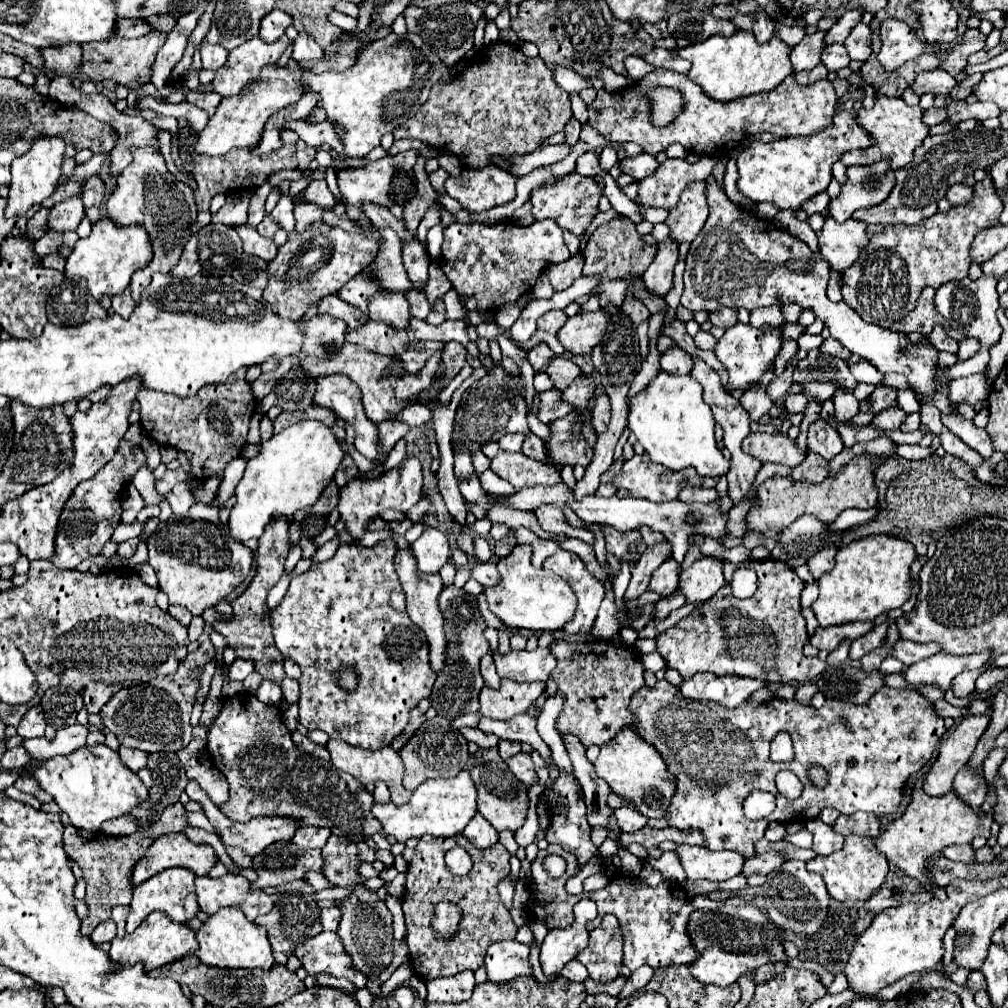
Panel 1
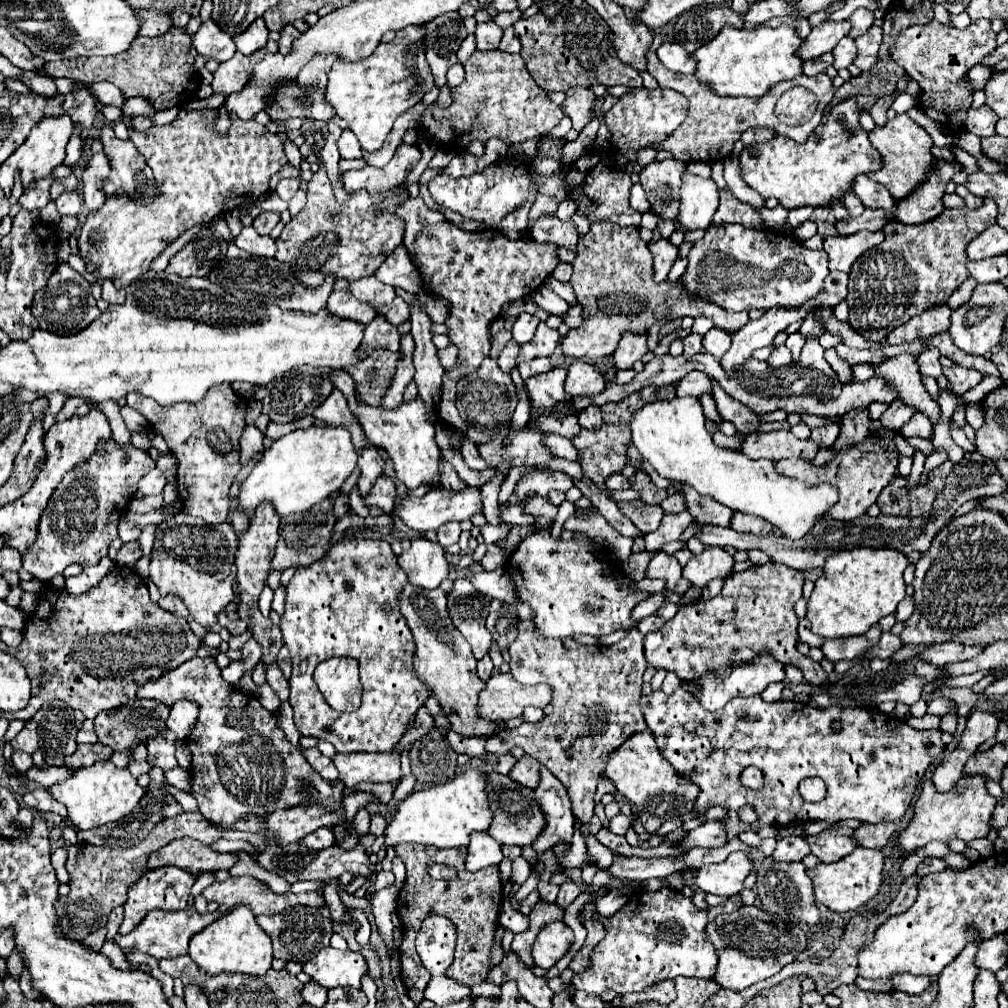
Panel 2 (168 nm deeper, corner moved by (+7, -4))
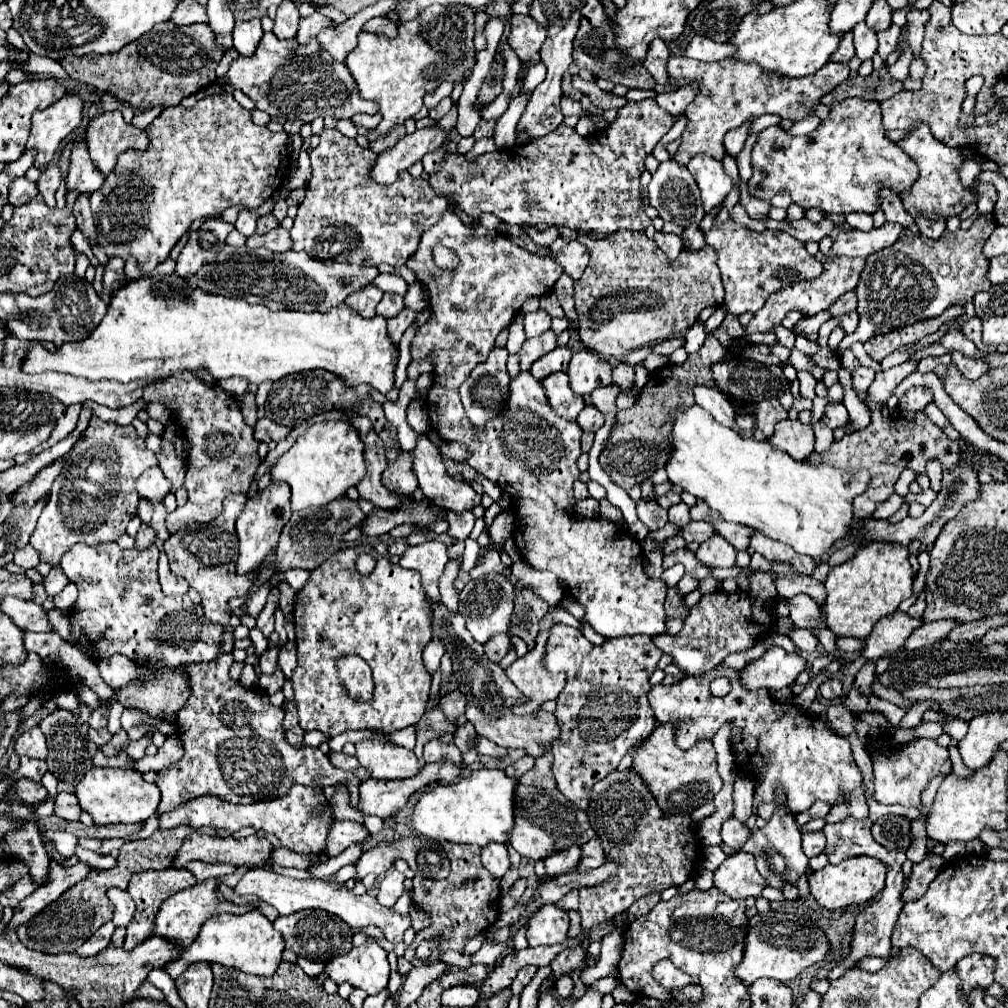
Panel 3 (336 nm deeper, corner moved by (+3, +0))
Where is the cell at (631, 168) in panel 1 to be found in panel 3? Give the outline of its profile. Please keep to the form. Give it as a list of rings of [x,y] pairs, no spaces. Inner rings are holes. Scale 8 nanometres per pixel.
[[[665,161],[659,165],[659,169],[653,173],[653,179],[649,183],[649,203],[659,211],[661,219],[677,223],[681,227],[697,225],[705,217],[705,209],[701,203],[699,187],[695,185],[693,175],[687,167],[681,167],[677,161]]]

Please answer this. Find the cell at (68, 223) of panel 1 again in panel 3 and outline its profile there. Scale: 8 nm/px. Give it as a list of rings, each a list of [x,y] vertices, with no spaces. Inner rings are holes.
[[[77,133],[73,143],[75,143],[75,147],[71,151],[67,189],[69,191],[77,189],[79,193],[85,193],[85,191],[93,193],[103,185],[105,175],[93,165],[91,157],[89,157],[87,143],[85,143],[85,133]]]

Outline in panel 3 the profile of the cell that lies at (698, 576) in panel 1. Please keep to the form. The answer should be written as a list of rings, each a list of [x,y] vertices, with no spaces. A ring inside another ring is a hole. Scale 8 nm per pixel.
[[[711,535],[697,549],[697,559],[701,559],[707,567],[733,567],[735,565],[735,547],[723,539],[721,535]]]

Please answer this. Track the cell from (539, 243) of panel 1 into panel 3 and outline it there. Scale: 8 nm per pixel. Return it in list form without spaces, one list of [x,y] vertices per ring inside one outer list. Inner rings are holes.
[[[447,205],[441,221],[425,231],[421,237],[421,245],[415,255],[407,259],[407,269],[417,275],[417,281],[423,283],[431,297],[433,317],[427,325],[419,327],[411,341],[411,357],[427,359],[433,355],[433,385],[427,393],[427,409],[429,421],[439,433],[443,441],[457,441],[467,447],[467,465],[471,465],[479,475],[495,483],[503,493],[509,495],[515,509],[515,543],[523,559],[539,569],[555,573],[567,587],[567,591],[587,609],[583,623],[589,623],[603,637],[621,637],[621,635],[663,635],[667,631],[667,615],[663,609],[667,585],[663,581],[655,581],[643,571],[643,549],[637,539],[633,539],[625,529],[605,519],[577,519],[575,517],[575,497],[573,497],[573,481],[579,479],[577,459],[581,455],[581,427],[577,421],[563,419],[553,413],[547,395],[543,391],[541,381],[537,381],[531,373],[517,375],[509,383],[509,399],[507,407],[493,419],[489,419],[483,427],[473,425],[463,411],[459,399],[459,385],[469,377],[469,373],[487,359],[489,351],[495,347],[497,335],[513,321],[521,305],[529,297],[541,297],[549,293],[555,281],[561,275],[561,269],[553,259],[539,257],[519,245],[515,245],[509,237],[499,231],[489,231],[485,227],[467,227],[453,205]],[[441,243],[457,251],[461,263],[453,271],[443,271],[433,263],[431,249]]]

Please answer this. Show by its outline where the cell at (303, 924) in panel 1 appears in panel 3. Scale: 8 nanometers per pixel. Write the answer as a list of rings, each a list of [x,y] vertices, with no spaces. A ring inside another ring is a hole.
[[[299,911],[295,915],[277,917],[273,927],[281,931],[287,949],[295,951],[301,957],[313,957],[313,961],[329,961],[351,949],[351,927],[347,923],[341,923],[337,915],[325,915],[325,911]]]

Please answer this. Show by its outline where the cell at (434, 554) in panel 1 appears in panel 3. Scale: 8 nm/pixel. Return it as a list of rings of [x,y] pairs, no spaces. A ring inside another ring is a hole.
[[[427,541],[415,547],[407,547],[405,553],[399,559],[399,565],[403,569],[415,569],[421,573],[421,581],[423,587],[429,595],[429,599],[433,603],[441,603],[441,595],[439,595],[439,587],[437,581],[443,575],[443,569],[447,565],[449,557],[447,557],[447,547],[439,541]]]

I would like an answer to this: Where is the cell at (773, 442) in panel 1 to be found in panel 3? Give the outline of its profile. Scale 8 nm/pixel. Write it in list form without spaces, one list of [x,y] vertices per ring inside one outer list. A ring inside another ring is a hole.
[[[785,419],[775,425],[775,435],[769,437],[769,441],[773,447],[787,451],[795,461],[805,461],[813,453],[815,435],[809,425]]]

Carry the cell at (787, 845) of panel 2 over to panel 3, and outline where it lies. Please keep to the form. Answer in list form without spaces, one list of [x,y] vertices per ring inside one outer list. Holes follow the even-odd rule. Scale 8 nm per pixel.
[[[811,831],[803,835],[803,851],[807,857],[817,857],[825,849],[825,833],[823,831]]]

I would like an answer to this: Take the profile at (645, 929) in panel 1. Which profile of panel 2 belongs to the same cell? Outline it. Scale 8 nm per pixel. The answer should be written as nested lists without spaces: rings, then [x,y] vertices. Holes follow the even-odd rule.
[[[661,889],[661,891],[651,893],[651,895],[657,895],[657,897],[647,901],[647,903],[641,899],[640,903],[639,896],[633,894],[627,905],[623,905],[611,917],[601,915],[597,911],[595,903],[587,903],[583,907],[583,911],[579,913],[579,919],[581,921],[585,921],[585,919],[601,921],[605,925],[605,929],[607,929],[607,935],[593,950],[589,971],[585,975],[575,975],[575,979],[573,979],[575,989],[581,989],[581,991],[591,993],[591,995],[601,995],[605,989],[613,989],[619,995],[625,995],[625,993],[643,991],[647,985],[653,985],[655,981],[661,981],[661,979],[675,979],[677,975],[703,977],[703,979],[711,979],[713,977],[713,971],[715,971],[715,965],[717,965],[717,951],[715,951],[715,947],[711,943],[703,941],[703,931],[705,931],[705,925],[709,921],[713,921],[717,915],[735,911],[741,905],[739,895],[729,897],[729,901],[725,905],[711,907],[709,911],[699,911],[693,905],[693,901],[689,897],[685,897],[681,891],[677,891],[677,889],[673,889],[673,893],[667,891],[667,889]]]

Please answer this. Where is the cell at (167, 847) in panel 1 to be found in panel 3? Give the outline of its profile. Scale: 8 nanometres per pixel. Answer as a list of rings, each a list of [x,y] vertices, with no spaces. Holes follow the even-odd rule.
[[[193,833],[193,837],[187,837],[181,853],[173,859],[175,867],[185,867],[189,861],[205,861],[205,863],[229,863],[229,865],[249,865],[249,867],[261,867],[271,857],[275,847],[257,835],[245,837],[245,839],[233,839],[233,837],[211,837]]]

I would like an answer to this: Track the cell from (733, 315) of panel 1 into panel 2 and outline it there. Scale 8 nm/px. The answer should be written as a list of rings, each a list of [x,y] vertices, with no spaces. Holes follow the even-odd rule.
[[[611,221],[591,223],[589,233],[579,237],[578,253],[573,261],[573,275],[569,283],[575,289],[577,301],[585,307],[585,323],[569,330],[561,339],[563,355],[571,361],[603,359],[615,351],[621,331],[647,333],[647,329],[665,315],[669,315],[669,319],[685,315],[709,317],[713,319],[715,327],[725,331],[737,331],[749,319],[745,311],[735,315],[713,303],[689,303],[689,299],[681,303],[677,283],[653,283],[653,257],[647,243],[639,237],[637,227],[621,227]]]

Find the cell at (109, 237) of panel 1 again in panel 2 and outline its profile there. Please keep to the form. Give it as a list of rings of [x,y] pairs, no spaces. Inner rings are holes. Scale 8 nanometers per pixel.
[[[217,108],[205,109],[205,111],[179,111],[177,119],[163,127],[151,127],[147,131],[139,132],[129,129],[129,138],[135,147],[145,155],[149,161],[155,179],[159,183],[161,197],[151,207],[139,207],[131,203],[125,197],[109,197],[105,205],[93,213],[87,215],[85,225],[79,233],[79,257],[85,263],[93,263],[95,271],[103,279],[111,279],[115,287],[129,287],[131,281],[139,279],[143,273],[149,271],[149,265],[153,259],[157,259],[169,243],[173,243],[181,233],[191,229],[197,223],[207,223],[211,217],[227,213],[231,209],[245,207],[247,203],[257,201],[261,195],[269,191],[269,179],[281,171],[289,161],[283,153],[283,141],[271,133],[265,125],[259,125],[257,121],[241,121],[233,123],[226,137],[215,131],[215,117]]]

